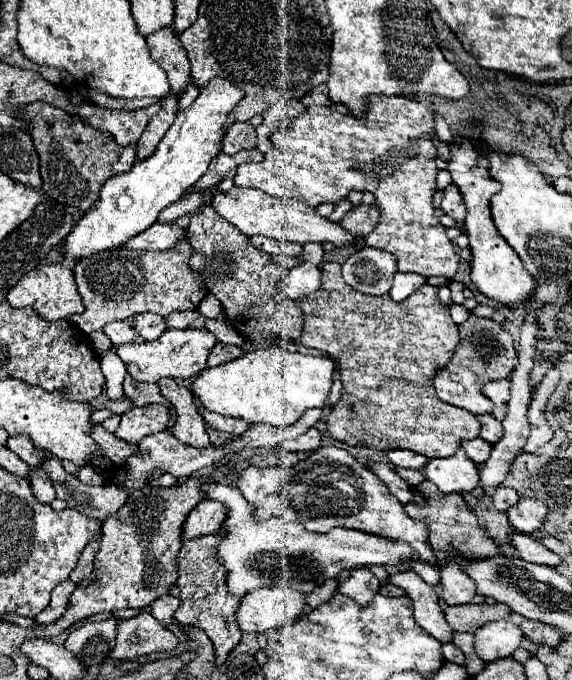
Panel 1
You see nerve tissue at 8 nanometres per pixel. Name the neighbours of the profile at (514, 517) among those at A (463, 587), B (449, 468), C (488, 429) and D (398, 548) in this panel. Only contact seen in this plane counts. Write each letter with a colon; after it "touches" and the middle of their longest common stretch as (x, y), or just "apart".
A: apart
B: apart
C: apart
D: apart

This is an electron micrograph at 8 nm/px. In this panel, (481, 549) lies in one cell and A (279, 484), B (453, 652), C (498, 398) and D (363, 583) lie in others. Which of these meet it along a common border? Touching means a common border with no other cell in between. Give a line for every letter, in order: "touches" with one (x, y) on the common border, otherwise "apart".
A: touches (425, 524)
B: apart
C: apart
D: apart

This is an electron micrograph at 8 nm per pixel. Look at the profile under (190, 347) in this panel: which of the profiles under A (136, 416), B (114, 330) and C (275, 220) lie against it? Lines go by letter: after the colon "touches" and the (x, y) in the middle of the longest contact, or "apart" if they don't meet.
A: apart
B: touches (128, 342)
C: apart

